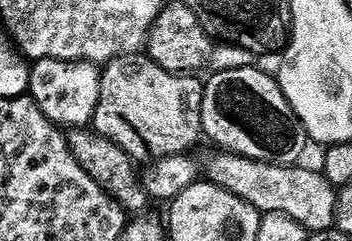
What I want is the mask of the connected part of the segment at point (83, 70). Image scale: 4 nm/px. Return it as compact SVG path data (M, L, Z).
M38 59L31 63L27 93L54 123L71 127L87 125L99 98L101 71L89 60Z

